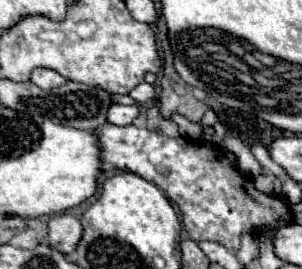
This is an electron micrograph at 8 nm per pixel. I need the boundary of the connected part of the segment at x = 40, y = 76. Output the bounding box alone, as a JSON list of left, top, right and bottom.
[32,67,66,89]

